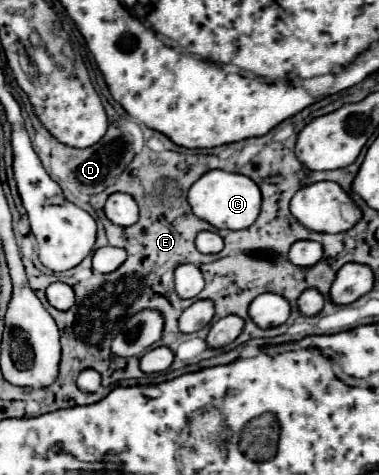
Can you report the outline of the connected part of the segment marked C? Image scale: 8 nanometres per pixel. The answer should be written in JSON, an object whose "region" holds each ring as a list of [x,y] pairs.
{"region":[[[212,169],[204,173],[188,191],[188,203],[196,217],[208,221],[218,229],[246,229],[260,215],[260,189],[258,185],[240,173],[228,173],[222,169]]]}

